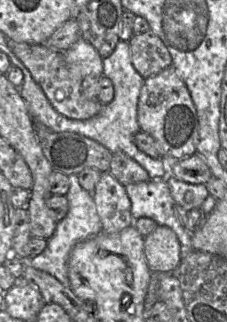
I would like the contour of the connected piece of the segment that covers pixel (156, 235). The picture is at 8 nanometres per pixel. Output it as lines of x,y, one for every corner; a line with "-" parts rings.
160,225
144,238
144,254
152,273
172,274
182,260
177,235

